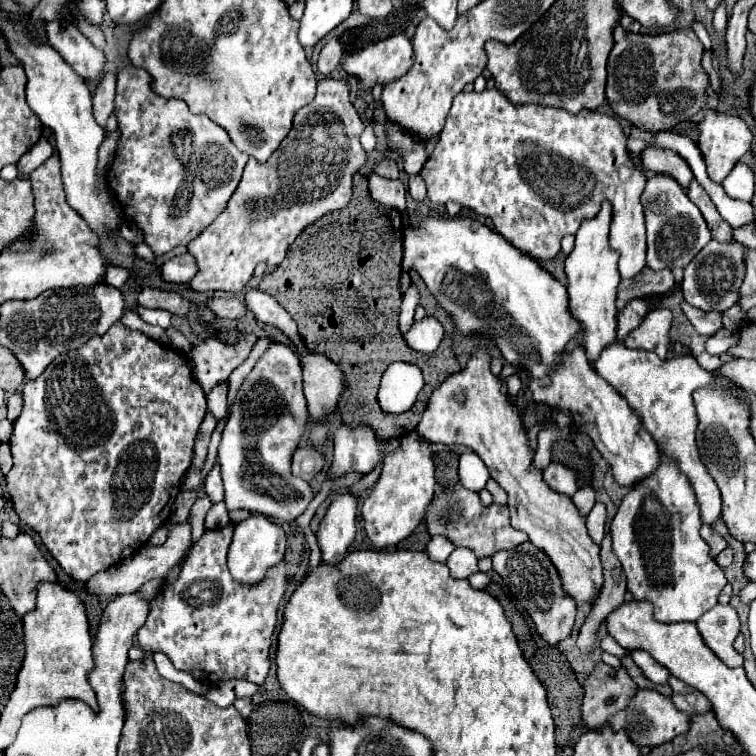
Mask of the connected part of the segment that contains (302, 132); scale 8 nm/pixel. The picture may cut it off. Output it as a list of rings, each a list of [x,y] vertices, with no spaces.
[[[321,78],[313,102],[295,114],[289,136],[273,156],[265,164],[249,158],[227,210],[187,244],[187,252],[195,256],[199,268],[189,288],[195,292],[241,292],[259,262],[279,266],[303,228],[327,212],[345,208],[351,200],[351,178],[367,164],[367,154],[359,144],[363,128],[349,100],[347,82]]]

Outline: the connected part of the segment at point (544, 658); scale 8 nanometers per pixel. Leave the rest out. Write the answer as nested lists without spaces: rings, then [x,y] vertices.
[[[547,646],[547,648],[537,650],[537,654],[531,658],[531,668],[547,690],[549,706],[551,706],[553,720],[557,726],[557,746],[563,748],[569,744],[569,738],[571,738],[571,732],[575,730],[575,726],[583,726],[583,720],[581,720],[581,700],[583,700],[581,684],[577,682],[575,672],[571,670],[563,652],[559,652],[555,646]]]

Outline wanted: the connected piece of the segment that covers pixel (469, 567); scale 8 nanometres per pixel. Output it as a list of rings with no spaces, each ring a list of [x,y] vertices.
[[[455,548],[447,558],[447,566],[449,566],[451,578],[469,578],[471,574],[479,572],[477,556],[467,548]]]

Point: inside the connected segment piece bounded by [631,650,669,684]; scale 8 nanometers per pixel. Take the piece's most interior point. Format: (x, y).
(655, 673)

